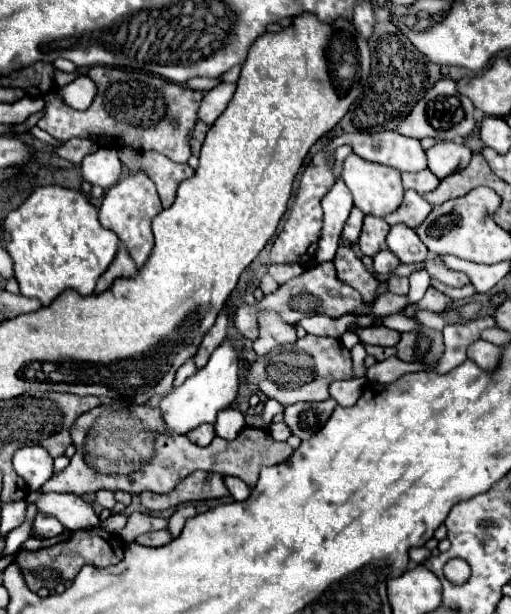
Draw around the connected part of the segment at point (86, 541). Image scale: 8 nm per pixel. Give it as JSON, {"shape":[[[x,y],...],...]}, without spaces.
{"shape":[[[90,528],[90,530],[74,532],[68,542],[60,542],[50,548],[40,548],[36,552],[20,552],[16,562],[20,564],[24,580],[32,592],[38,592],[40,588],[54,590],[58,584],[62,584],[66,580],[74,580],[78,570],[84,564],[92,564],[92,566],[118,564],[124,558],[124,548],[126,548],[126,542],[120,536],[114,534],[114,538],[112,538],[112,534],[106,532],[104,528]]]}

